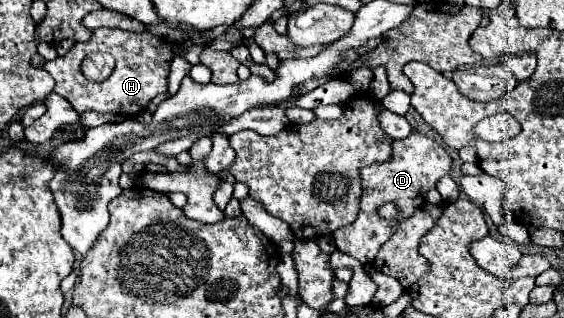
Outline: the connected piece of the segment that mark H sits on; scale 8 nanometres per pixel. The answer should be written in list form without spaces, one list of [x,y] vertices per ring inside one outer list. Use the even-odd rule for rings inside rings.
[[[101,28],[95,30],[89,42],[75,44],[63,58],[55,58],[51,62],[45,62],[45,70],[55,80],[55,92],[77,110],[77,112],[113,112],[113,114],[135,114],[145,110],[149,100],[153,100],[157,94],[167,92],[167,76],[169,66],[173,60],[171,46],[149,34],[149,32],[123,32],[119,28]],[[83,50],[97,50],[97,52],[109,52],[115,58],[115,68],[109,78],[103,82],[87,80],[81,72],[83,62]]]

